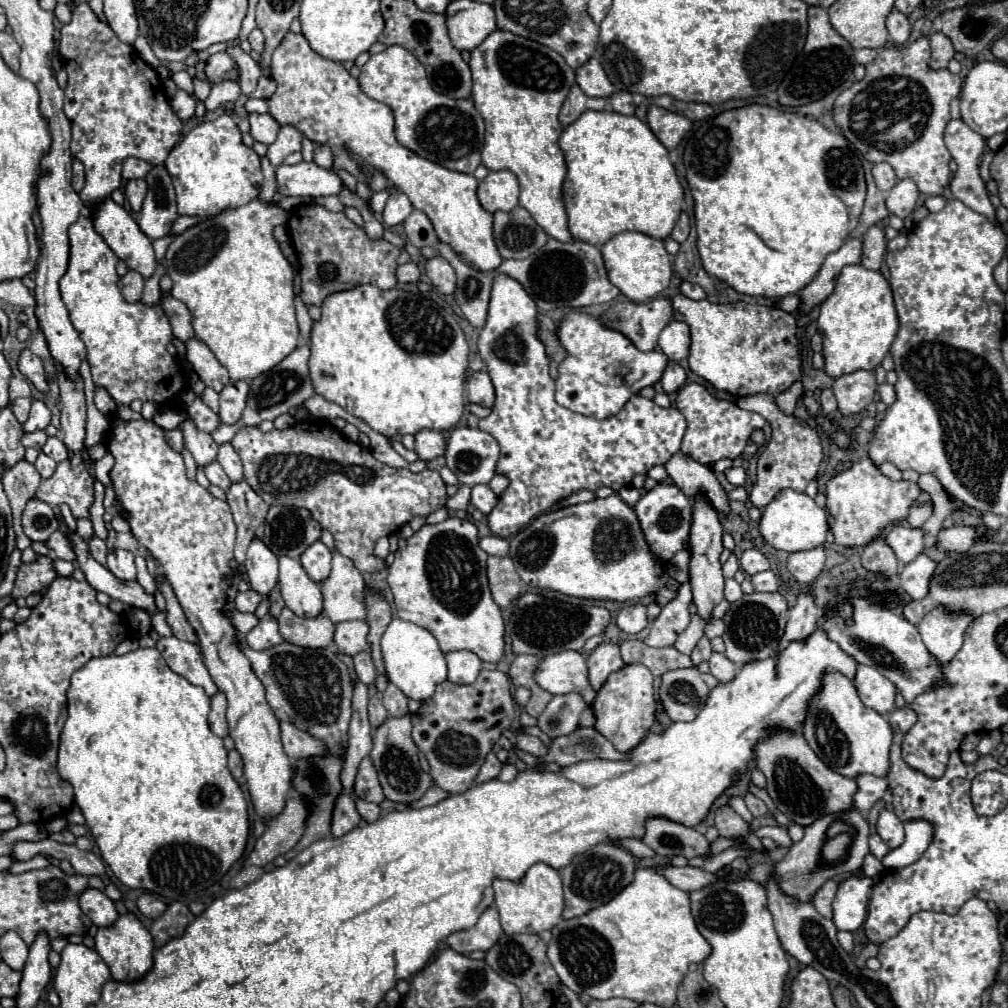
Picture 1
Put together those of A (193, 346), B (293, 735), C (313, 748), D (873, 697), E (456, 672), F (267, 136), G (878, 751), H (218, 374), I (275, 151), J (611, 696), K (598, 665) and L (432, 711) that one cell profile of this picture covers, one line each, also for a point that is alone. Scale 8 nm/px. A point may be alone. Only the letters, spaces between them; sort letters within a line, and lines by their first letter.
A H
B C
D
E
F
G
I
J
K
L

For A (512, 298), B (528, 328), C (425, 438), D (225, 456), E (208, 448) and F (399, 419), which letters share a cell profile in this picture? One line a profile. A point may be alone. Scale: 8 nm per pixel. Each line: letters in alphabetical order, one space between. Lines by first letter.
A B
C
D
E
F

